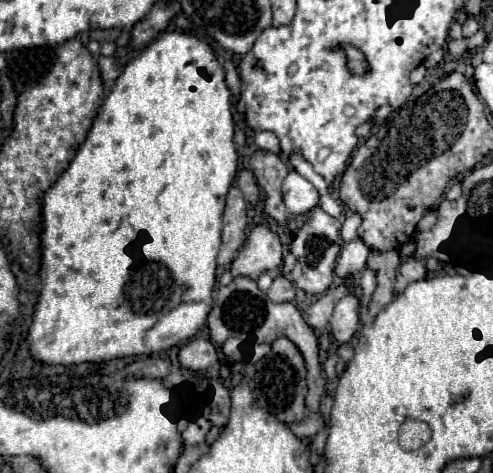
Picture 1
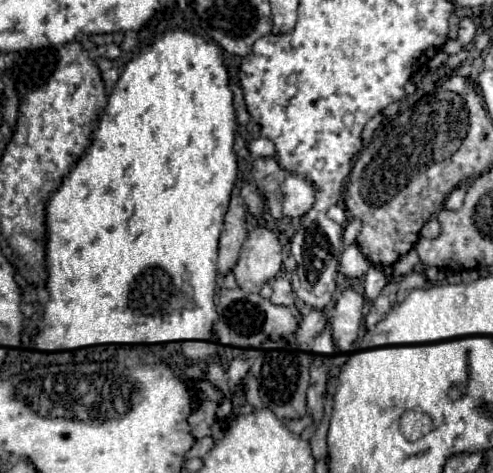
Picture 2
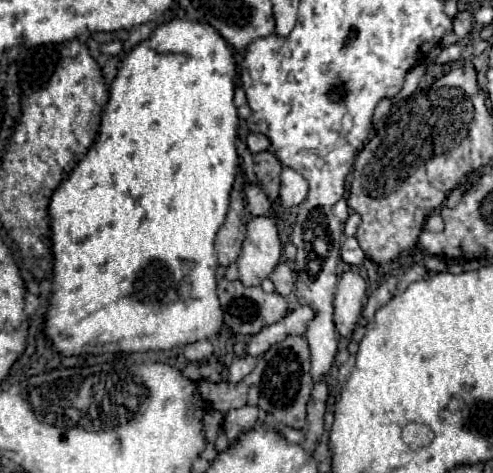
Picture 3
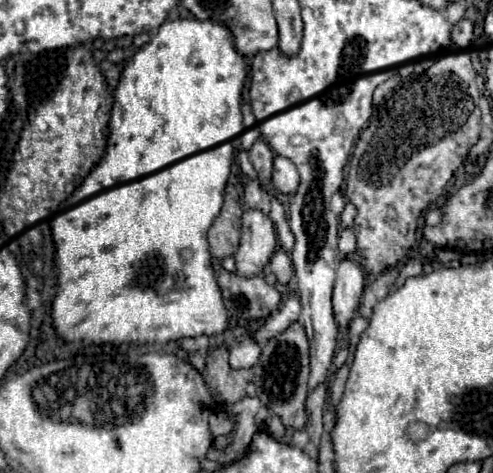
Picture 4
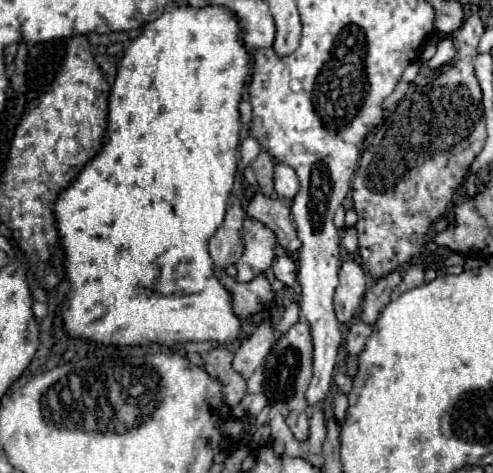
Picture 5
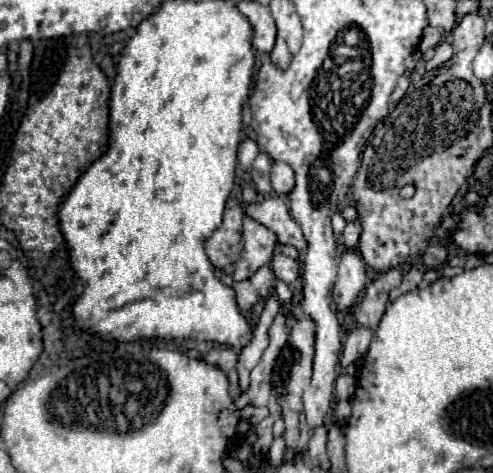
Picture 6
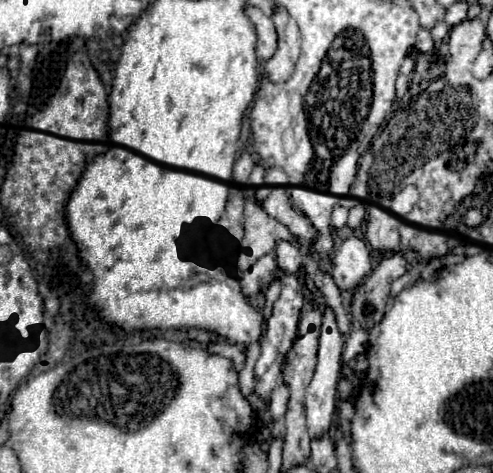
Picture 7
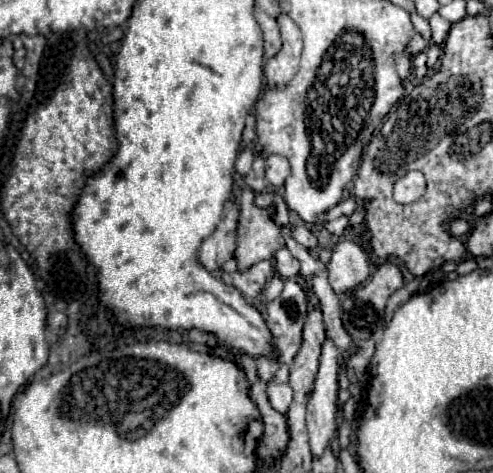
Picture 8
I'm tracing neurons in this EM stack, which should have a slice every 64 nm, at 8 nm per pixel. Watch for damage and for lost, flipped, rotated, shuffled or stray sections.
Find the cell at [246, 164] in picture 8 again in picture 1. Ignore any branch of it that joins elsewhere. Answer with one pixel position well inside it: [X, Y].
[265, 141]

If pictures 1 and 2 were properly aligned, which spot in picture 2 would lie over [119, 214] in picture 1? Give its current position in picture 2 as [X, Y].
[119, 221]

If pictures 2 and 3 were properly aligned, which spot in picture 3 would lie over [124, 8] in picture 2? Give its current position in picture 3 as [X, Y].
[124, 5]

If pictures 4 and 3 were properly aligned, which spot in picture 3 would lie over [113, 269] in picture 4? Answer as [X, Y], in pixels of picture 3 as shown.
[117, 277]

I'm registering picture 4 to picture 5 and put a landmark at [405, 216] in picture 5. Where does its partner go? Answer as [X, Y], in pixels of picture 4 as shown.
[401, 208]

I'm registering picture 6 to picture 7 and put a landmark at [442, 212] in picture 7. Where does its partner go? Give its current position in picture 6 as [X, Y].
[446, 200]

